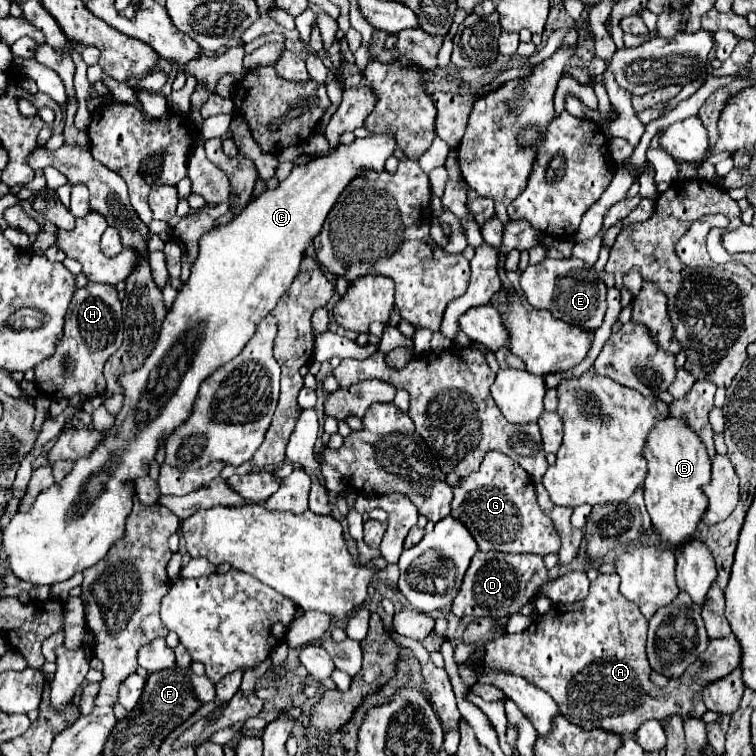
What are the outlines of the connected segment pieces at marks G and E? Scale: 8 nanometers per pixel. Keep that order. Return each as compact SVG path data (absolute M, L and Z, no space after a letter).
M488 452L480 470L466 476L460 488L454 488L452 516L470 530L482 552L532 552L546 556L560 550L560 536L554 522L536 502L532 478L526 474L526 470L522 470L522 466L518 466L518 462L502 452Z
M546 258L536 266L528 266L520 276L520 286L526 300L534 308L546 308L554 318L582 326L582 330L596 332L604 322L606 314L606 284L596 274L594 268L586 266L584 260L576 258Z

